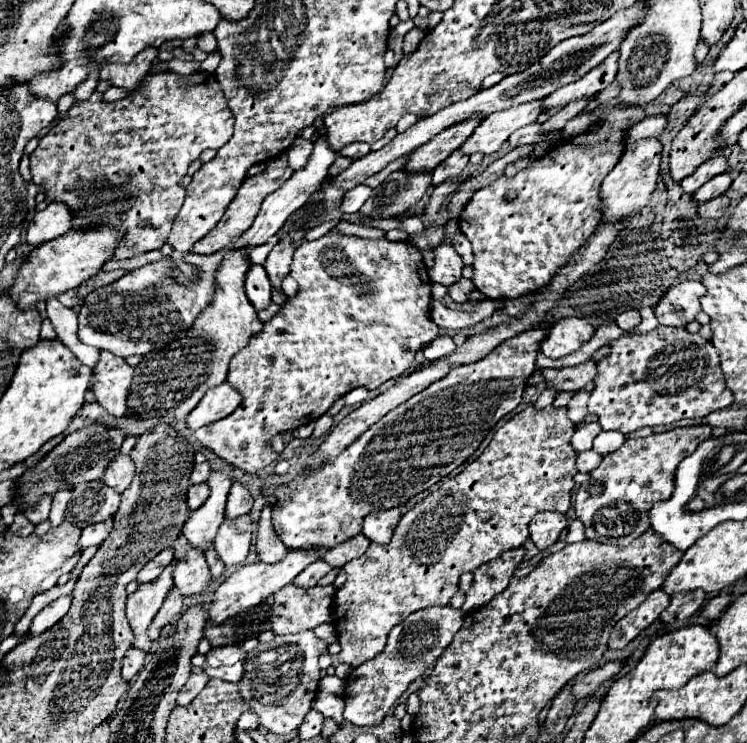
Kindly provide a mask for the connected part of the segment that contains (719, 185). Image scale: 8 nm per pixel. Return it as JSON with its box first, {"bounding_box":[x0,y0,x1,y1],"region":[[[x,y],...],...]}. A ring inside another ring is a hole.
{"bounding_box":[691,173,731,203],"region":[[[723,173],[721,177],[713,177],[713,181],[707,181],[703,187],[699,187],[693,195],[691,195],[691,199],[695,201],[695,203],[703,203],[703,201],[709,201],[709,199],[715,199],[715,197],[719,197],[719,195],[723,195],[727,189],[729,189],[729,185],[731,185],[731,175],[729,173]]]}

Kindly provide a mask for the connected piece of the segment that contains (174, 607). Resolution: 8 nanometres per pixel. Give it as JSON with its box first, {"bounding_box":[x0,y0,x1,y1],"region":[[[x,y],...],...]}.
{"bounding_box":[149,587,183,641],"region":[[[173,587],[171,591],[169,591],[169,597],[165,599],[165,605],[163,605],[163,609],[157,613],[157,617],[153,619],[153,625],[149,627],[149,637],[153,639],[153,641],[157,641],[159,639],[159,631],[161,631],[161,627],[163,625],[167,625],[167,623],[171,623],[171,619],[177,615],[177,613],[181,613],[183,611],[183,593],[177,589],[177,587]]]}

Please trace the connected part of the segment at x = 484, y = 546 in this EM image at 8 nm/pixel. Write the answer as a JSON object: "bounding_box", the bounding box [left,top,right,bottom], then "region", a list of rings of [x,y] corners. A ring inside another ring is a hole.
{"bounding_box":[333,405,577,667],"region":[[[527,405],[525,411],[517,413],[501,429],[497,429],[493,441],[479,459],[465,463],[459,475],[449,477],[437,491],[427,495],[401,517],[389,545],[371,543],[361,557],[351,559],[343,567],[347,583],[335,593],[337,603],[333,609],[333,627],[343,647],[337,657],[351,667],[359,667],[377,657],[387,643],[389,631],[405,621],[413,611],[427,605],[447,605],[457,593],[457,581],[463,573],[473,573],[477,565],[493,561],[513,547],[521,547],[529,533],[529,521],[537,513],[565,513],[571,505],[571,491],[575,487],[573,475],[577,473],[577,453],[571,447],[573,431],[575,423],[569,421],[565,407],[557,409],[549,405],[539,411],[535,405]]]}

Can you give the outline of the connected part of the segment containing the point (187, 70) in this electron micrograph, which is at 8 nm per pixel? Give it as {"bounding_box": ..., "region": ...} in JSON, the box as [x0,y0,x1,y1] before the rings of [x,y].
{"bounding_box":[159,51,201,75],"region":[[[163,51],[163,53],[159,53],[159,59],[161,59],[161,61],[167,61],[167,63],[169,63],[169,70],[180,75],[188,75],[193,72],[199,71],[201,64],[196,60],[182,61],[179,59],[175,59],[171,51]]]}

